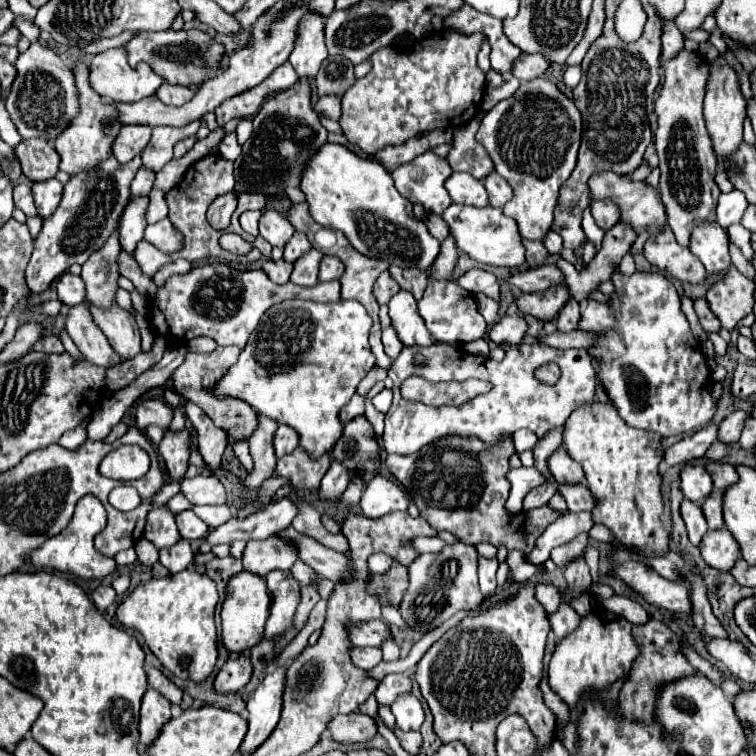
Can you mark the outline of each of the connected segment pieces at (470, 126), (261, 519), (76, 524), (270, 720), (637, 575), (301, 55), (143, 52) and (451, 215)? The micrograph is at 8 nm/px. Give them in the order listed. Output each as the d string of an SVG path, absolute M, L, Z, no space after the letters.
M476 119L458 127L454 131L454 141L452 141L454 147L448 153L448 159L450 159L450 167L454 171L466 171L466 173L474 175L476 179L484 181L494 171L494 163L492 163L488 151L484 149L484 145L474 139L476 131L478 131Z
M282 499L246 519L232 517L218 529L212 529L206 535L206 543L220 545L220 543L230 543L234 539L244 539L244 541L266 539L274 533L280 533L282 529L288 529L296 515L298 507L290 499Z
M84 495L74 511L72 521L68 523L68 527L64 531L60 531L58 535L50 537L44 545L40 545L38 549L34 549L28 557L26 563L34 565L34 567L50 567L62 573L70 573L74 577L80 579L104 579L116 573L118 565L114 559L110 557L102 557L102 553L98 553L94 549L94 537L106 527L106 509L104 505L98 501L98 497L94 495Z
M284 667L268 671L254 695L248 699L248 733L240 745L240 753L252 753L274 731L282 709Z
M628 561L626 565L620 565L614 571L616 571L618 579L622 579L626 585L630 585L648 603L670 609L670 611L692 613L690 589L684 583L665 579L638 561Z
M306 15L302 19L294 51L288 59L300 79L308 77L314 81L320 69L320 63L328 55L326 45L324 45L322 25L324 25L324 17L318 17L318 15Z
M168 29L158 33L138 33L124 45L124 49L130 65L138 65L140 61L144 61L160 77L164 77L168 83L174 83L174 85L192 85L192 83L200 85L212 79L220 71L220 69L214 69L214 73L206 73L206 69L210 69L210 65L218 61L218 53L222 53L222 49L218 49L218 45L210 45L210 35L198 29L190 29L190 31Z
M450 205L442 215L456 239L460 251L468 253L474 261L494 267L520 267L526 263L526 249L514 219L506 217L502 209L494 207L472 207L472 205Z

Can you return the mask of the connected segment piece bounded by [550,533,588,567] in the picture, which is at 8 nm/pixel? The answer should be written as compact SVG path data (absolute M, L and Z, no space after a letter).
M580 533L574 541L552 549L550 559L552 559L558 567L566 567L570 561L582 557L584 551L586 551L586 547L588 547L588 533Z

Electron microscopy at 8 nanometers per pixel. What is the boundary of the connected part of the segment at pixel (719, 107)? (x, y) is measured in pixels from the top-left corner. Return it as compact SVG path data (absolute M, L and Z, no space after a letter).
M722 57L716 63L712 63L710 69L712 71L710 71L706 99L704 99L704 119L706 119L706 129L710 133L718 163L724 163L724 159L732 157L738 151L738 145L742 143L742 123L746 119L746 101L740 93L736 73L726 65Z

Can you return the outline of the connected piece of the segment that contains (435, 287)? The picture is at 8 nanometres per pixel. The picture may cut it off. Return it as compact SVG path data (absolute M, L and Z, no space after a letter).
M430 281L422 299L418 301L418 311L436 341L460 345L482 339L486 335L486 321L478 313L474 295L454 281Z

